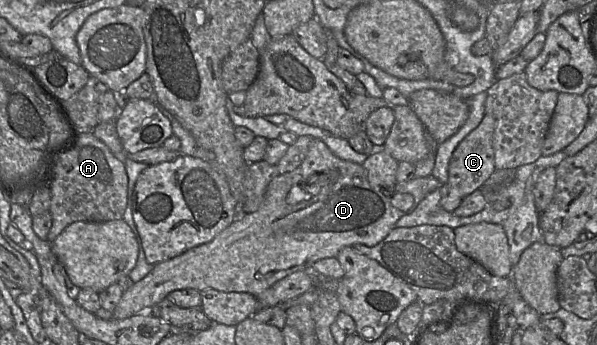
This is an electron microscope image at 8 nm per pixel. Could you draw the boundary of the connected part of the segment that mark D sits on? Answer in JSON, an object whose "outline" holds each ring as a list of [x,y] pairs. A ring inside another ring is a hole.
{"outline":[[[313,138],[302,164],[291,172],[278,175],[269,183],[258,210],[237,216],[212,241],[154,265],[143,279],[123,292],[121,300],[112,312],[112,318],[122,320],[147,312],[175,290],[214,289],[223,292],[245,292],[258,297],[276,282],[296,271],[311,273],[312,265],[318,260],[337,258],[339,251],[344,247],[356,244],[376,246],[396,227],[401,217],[410,214],[428,194],[441,186],[433,175],[402,183],[396,182],[389,187],[372,186],[362,165],[338,158],[321,139]],[[294,186],[303,186],[306,194],[304,202],[291,205],[287,202],[287,195]]]}

